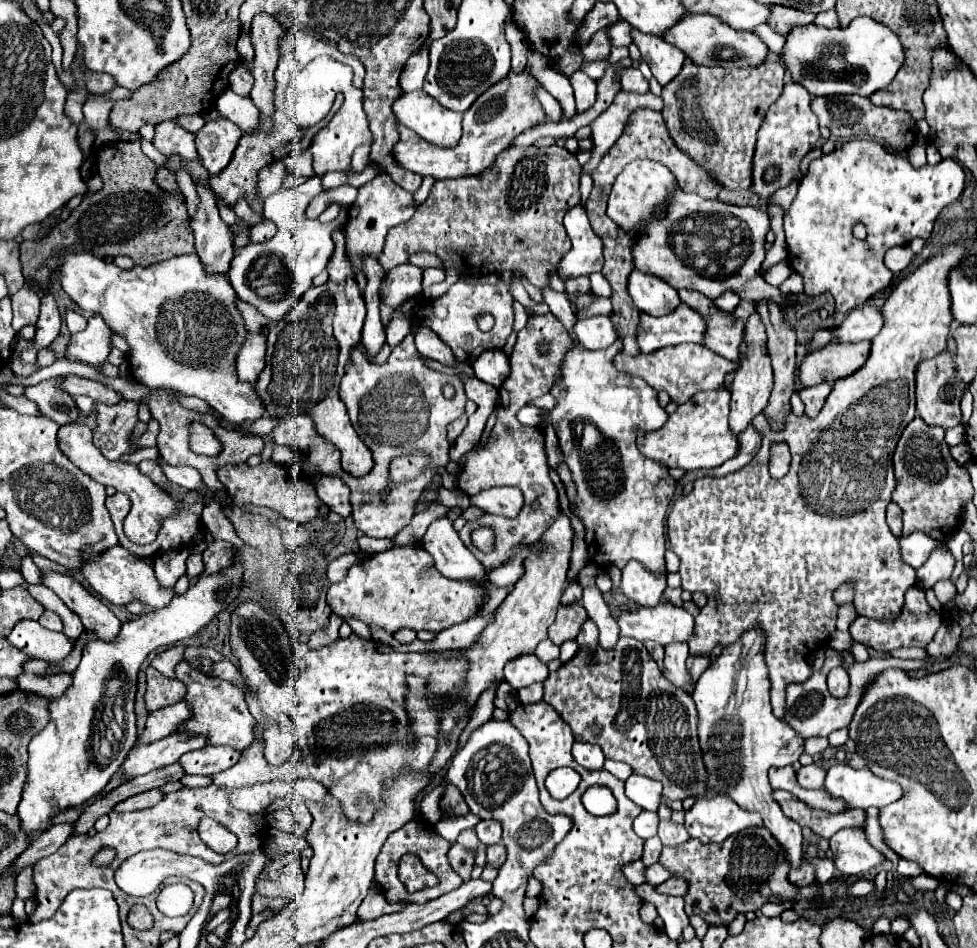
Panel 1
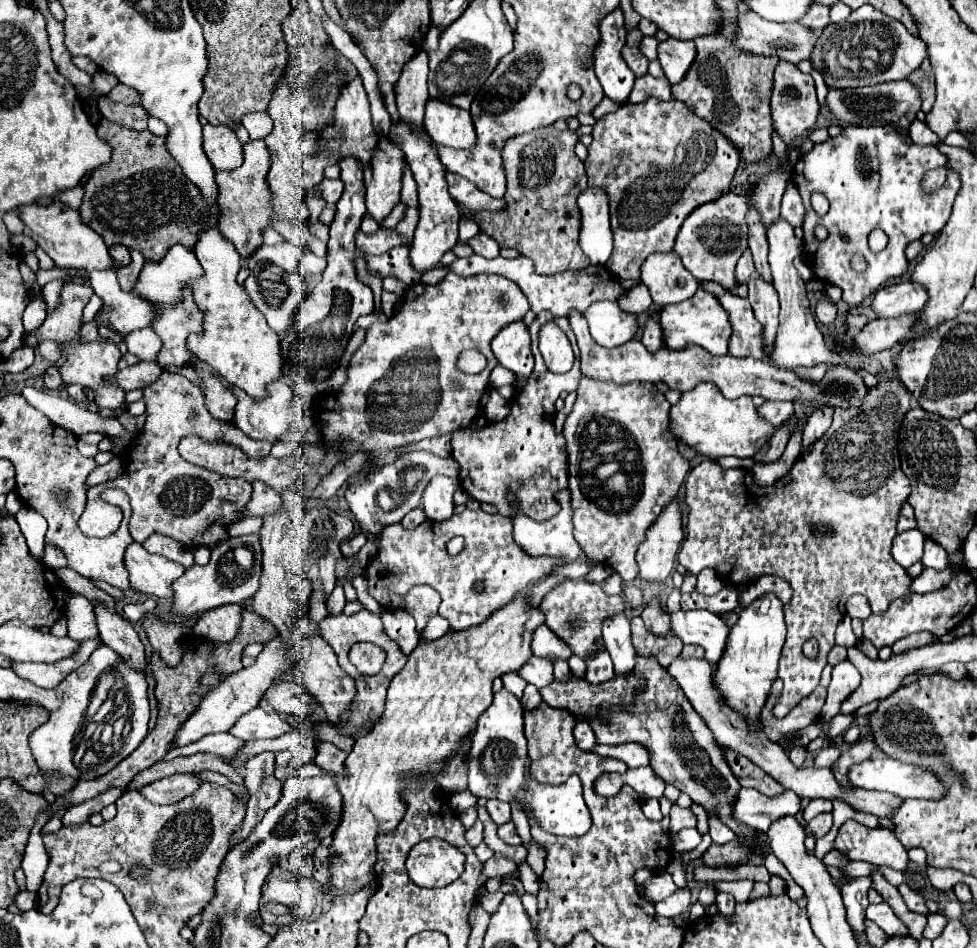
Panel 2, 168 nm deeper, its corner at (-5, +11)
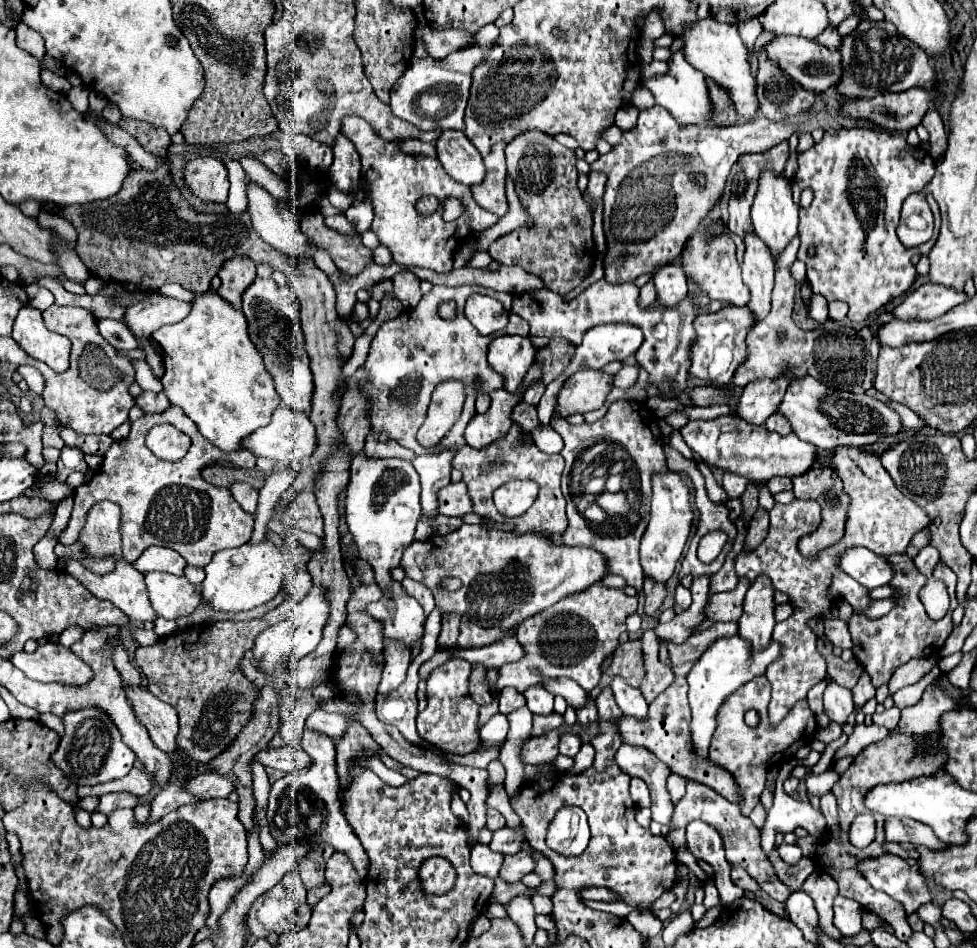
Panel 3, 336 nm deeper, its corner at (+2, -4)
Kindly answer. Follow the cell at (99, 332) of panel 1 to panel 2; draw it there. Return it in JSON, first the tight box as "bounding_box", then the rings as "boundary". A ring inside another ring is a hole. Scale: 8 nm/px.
{"bounding_box":[89,269,159,335],"boundary":[[[115,269],[91,271],[89,283],[105,303],[103,311],[99,313],[99,321],[113,327],[119,335],[149,327],[159,317],[157,305],[149,303],[141,295],[137,297],[137,293],[121,291]]]}

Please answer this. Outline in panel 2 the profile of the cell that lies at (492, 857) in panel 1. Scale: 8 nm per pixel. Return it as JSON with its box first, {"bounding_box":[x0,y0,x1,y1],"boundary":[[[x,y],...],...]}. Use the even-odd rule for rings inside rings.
{"bounding_box":[497,821,521,845],"boundary":[[[509,821],[507,825],[501,825],[497,833],[499,833],[499,837],[501,837],[507,845],[521,845],[521,837],[517,835],[513,821]]]}

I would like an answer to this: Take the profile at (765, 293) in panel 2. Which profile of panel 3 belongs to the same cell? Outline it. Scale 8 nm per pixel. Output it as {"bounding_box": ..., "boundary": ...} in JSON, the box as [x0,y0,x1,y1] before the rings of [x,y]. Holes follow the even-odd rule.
{"bounding_box":[742,234,774,320],"boundary":[[[746,234],[746,254],[742,264],[742,280],[750,290],[746,308],[756,320],[770,314],[770,296],[774,288],[774,260],[766,244],[756,234]]]}

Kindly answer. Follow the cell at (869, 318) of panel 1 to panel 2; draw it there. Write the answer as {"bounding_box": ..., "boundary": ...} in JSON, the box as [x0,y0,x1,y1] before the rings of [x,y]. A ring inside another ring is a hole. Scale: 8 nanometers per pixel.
{"bounding_box":[871,281,929,317],"boundary":[[[903,281],[897,285],[881,287],[871,307],[877,311],[879,317],[899,317],[903,313],[917,313],[925,307],[929,301],[929,295],[923,285],[915,281]]]}

